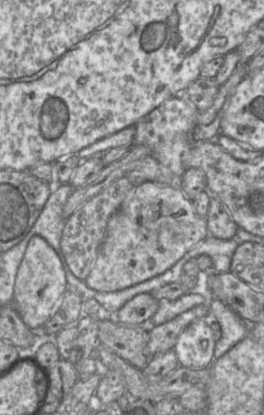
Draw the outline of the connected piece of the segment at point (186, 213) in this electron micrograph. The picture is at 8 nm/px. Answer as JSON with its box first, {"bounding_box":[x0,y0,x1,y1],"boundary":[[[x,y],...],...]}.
{"bounding_box":[84,184,208,292],"boundary":[[[176,184],[135,185],[108,220],[105,239],[84,282],[100,292],[126,289],[164,273],[208,235],[206,217],[196,213]]]}

